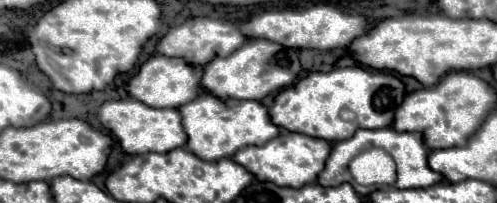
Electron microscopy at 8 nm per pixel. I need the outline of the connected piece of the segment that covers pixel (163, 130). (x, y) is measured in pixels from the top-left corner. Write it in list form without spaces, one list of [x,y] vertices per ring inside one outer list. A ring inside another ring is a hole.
[[[121,99],[121,101],[105,101],[99,109],[99,121],[103,129],[107,129],[119,141],[121,149],[129,155],[135,153],[169,153],[187,143],[187,135],[181,125],[181,113],[177,109],[157,109],[149,107],[137,99]]]

